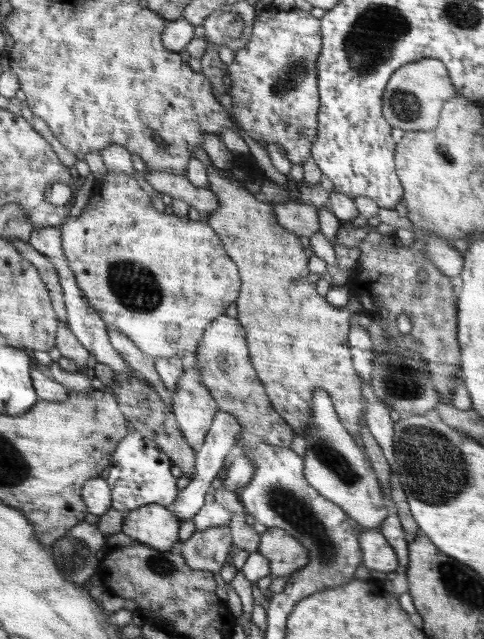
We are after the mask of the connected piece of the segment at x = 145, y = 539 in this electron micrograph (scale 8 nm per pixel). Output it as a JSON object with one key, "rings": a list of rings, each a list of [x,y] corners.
{"rings":[[[150,504],[129,510],[121,532],[156,550],[168,551],[174,543],[180,541],[179,527],[179,519],[169,508],[160,504]]]}

